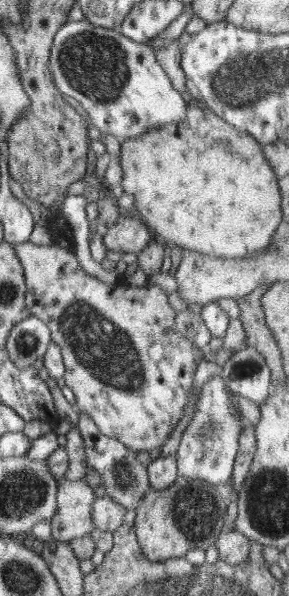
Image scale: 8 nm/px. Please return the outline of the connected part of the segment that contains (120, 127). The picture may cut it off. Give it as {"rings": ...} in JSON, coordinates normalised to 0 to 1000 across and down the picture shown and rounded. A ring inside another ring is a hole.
{"rings":[[[298,32],[232,35],[183,64],[170,109],[201,153],[263,166],[311,196],[318,208],[360,227],[388,225],[415,238],[495,227],[516,215],[633,208],[651,176],[612,154],[543,102],[540,84],[512,74],[481,74],[384,49],[339,47]]]}

